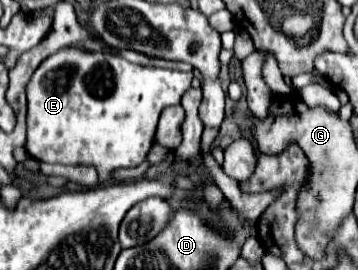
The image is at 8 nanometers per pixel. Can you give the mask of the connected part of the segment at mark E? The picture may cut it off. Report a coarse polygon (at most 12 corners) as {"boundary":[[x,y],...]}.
{"boundary":[[62,48],[26,84],[26,152],[110,182],[192,72]]}

